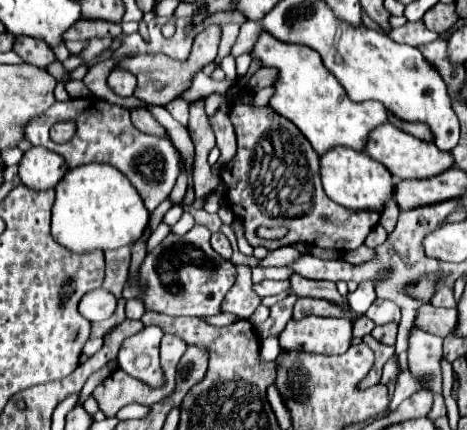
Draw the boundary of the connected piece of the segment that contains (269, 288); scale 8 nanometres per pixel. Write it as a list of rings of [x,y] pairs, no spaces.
[[[265,279],[261,283],[255,283],[253,291],[263,299],[263,297],[269,297],[269,295],[279,295],[287,287],[289,287],[289,281],[269,281],[269,279]]]

